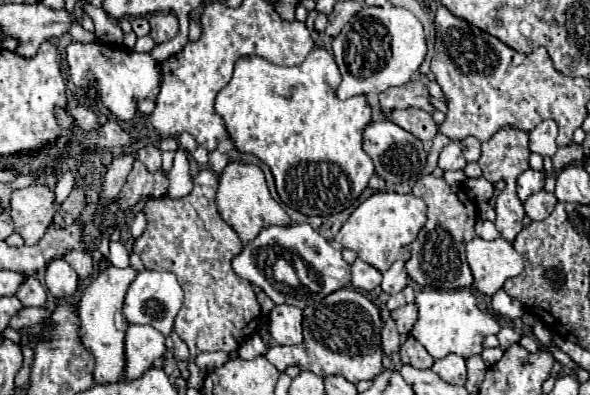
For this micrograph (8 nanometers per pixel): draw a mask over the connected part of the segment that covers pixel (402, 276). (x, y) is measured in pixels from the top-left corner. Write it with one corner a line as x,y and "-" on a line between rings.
398,260
398,262
394,262
394,264
384,272
382,290
384,290
386,294
398,294
406,284
408,284
408,274
406,274
404,262

